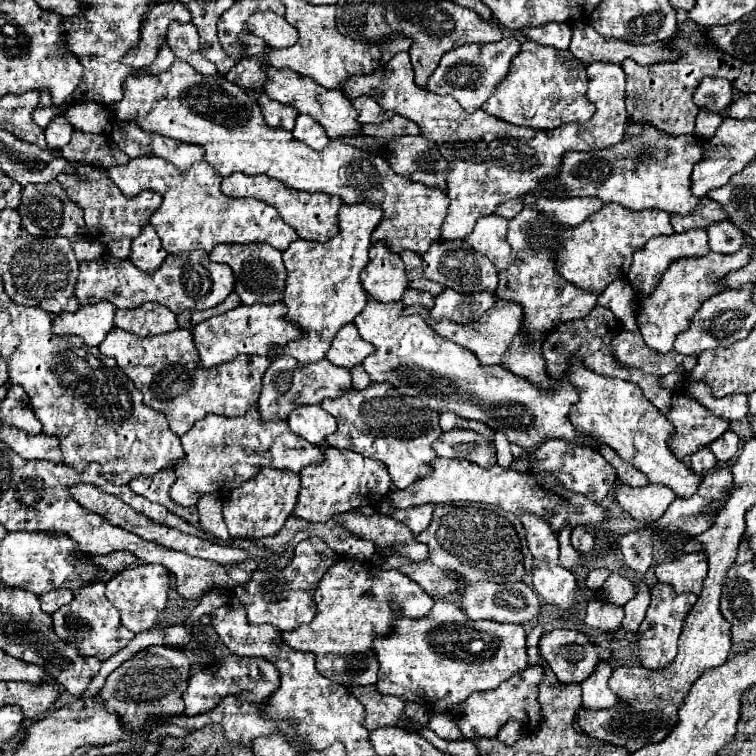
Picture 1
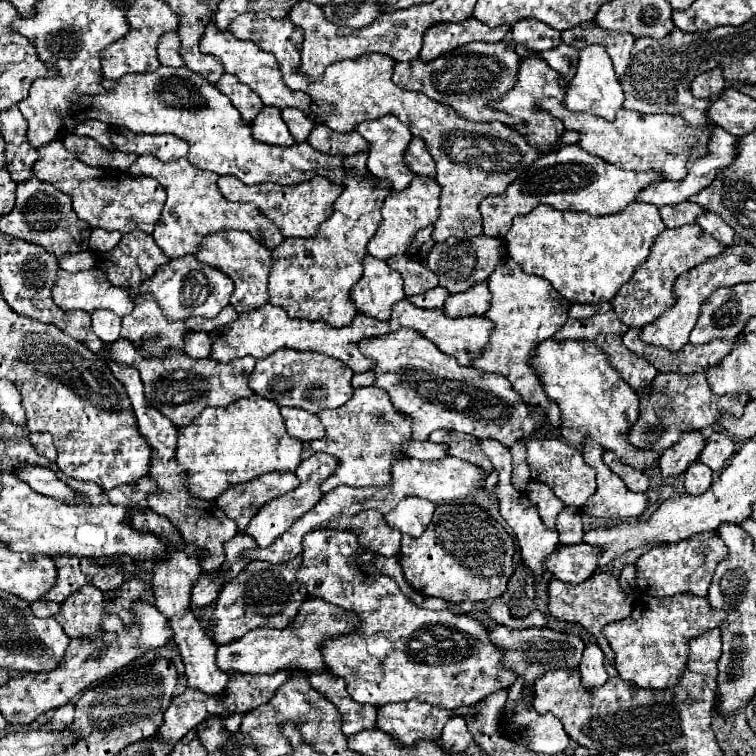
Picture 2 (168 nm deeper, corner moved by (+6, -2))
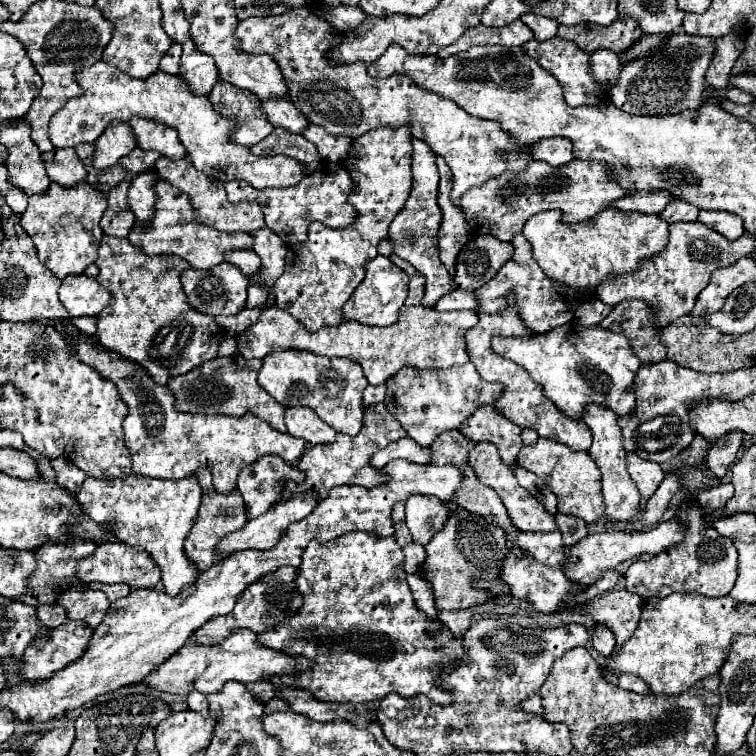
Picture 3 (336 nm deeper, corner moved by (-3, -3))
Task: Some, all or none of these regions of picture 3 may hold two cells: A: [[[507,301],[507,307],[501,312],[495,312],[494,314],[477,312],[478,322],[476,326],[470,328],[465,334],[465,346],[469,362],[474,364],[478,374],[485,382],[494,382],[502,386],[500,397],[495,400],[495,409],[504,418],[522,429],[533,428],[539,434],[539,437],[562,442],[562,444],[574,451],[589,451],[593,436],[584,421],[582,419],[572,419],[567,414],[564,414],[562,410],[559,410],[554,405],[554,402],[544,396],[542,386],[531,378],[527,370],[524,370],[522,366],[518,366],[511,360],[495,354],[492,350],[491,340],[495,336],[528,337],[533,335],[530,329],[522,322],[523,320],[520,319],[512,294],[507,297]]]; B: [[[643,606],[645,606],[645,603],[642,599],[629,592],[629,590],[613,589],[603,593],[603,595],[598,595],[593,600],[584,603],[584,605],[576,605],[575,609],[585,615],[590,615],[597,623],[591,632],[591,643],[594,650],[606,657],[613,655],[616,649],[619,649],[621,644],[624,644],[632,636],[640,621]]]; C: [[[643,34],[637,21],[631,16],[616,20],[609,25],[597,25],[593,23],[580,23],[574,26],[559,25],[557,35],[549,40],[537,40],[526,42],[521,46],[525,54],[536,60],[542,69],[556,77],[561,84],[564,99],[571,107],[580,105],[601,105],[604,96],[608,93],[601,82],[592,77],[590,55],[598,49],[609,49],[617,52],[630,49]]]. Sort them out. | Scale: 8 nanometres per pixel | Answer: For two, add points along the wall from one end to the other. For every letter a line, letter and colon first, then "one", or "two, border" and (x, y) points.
A: one
B: two, border (597, 624), (602, 623), (611, 630), (615, 636), (616, 648)
C: two, border (556, 35), (573, 41), (581, 49), (591, 54)

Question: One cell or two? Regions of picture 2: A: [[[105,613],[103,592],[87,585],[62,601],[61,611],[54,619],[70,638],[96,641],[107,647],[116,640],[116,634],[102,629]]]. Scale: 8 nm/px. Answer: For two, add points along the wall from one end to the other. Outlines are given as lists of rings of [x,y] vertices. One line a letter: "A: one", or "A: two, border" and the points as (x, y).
A: one

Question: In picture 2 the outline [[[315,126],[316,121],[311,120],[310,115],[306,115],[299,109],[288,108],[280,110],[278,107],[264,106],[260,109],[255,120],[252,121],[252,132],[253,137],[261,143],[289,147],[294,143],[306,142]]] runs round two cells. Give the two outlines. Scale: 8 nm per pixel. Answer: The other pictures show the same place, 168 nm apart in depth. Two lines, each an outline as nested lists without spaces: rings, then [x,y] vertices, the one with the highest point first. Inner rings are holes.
[[[262,107],[255,120],[252,121],[252,132],[253,137],[261,143],[284,147],[289,147],[295,143],[278,107]]]
[[[282,109],[281,117],[287,124],[295,143],[306,142],[307,138],[310,137],[311,131],[316,126],[316,121],[311,120],[310,115],[306,115],[299,109]]]

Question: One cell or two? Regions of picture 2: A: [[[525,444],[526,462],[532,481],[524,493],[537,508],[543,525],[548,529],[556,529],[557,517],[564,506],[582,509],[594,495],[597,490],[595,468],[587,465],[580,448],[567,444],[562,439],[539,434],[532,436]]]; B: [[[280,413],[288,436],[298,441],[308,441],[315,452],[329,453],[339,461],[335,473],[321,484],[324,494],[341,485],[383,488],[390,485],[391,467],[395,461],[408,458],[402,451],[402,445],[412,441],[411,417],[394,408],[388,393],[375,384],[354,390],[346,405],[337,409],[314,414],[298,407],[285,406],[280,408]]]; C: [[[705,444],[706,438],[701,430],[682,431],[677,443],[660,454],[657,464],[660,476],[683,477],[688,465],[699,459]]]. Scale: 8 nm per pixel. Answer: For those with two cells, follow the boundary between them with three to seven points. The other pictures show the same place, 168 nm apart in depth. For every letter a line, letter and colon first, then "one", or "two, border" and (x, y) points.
A: two, border (532, 481), (535, 480), (545, 484), (564, 505)
B: two, border (318, 414), (318, 419), (325, 431), (320, 438), (314, 438), (310, 442)
C: one

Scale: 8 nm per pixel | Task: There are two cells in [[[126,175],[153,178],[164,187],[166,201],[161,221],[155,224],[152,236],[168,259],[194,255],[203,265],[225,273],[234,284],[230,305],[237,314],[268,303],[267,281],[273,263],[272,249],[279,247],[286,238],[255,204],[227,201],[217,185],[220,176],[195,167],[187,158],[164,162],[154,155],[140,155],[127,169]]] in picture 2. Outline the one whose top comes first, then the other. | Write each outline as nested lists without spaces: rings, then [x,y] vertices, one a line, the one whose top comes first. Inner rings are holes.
[[[140,155],[127,169],[126,175],[153,178],[164,187],[166,201],[161,221],[155,224],[153,240],[168,259],[178,259],[183,255],[194,255],[212,233],[227,230],[246,231],[251,237],[268,249],[275,249],[285,241],[283,233],[268,219],[255,204],[249,202],[229,202],[223,197],[217,181],[219,175],[195,167],[187,158],[178,161],[159,161],[154,155]]]
[[[227,230],[212,233],[207,236],[206,241],[198,248],[198,253],[194,257],[209,267],[215,267],[227,277],[230,277],[234,284],[233,294],[230,297],[230,305],[233,305],[237,314],[258,309],[268,303],[267,281],[272,268],[272,250],[256,241],[251,234],[246,231]]]

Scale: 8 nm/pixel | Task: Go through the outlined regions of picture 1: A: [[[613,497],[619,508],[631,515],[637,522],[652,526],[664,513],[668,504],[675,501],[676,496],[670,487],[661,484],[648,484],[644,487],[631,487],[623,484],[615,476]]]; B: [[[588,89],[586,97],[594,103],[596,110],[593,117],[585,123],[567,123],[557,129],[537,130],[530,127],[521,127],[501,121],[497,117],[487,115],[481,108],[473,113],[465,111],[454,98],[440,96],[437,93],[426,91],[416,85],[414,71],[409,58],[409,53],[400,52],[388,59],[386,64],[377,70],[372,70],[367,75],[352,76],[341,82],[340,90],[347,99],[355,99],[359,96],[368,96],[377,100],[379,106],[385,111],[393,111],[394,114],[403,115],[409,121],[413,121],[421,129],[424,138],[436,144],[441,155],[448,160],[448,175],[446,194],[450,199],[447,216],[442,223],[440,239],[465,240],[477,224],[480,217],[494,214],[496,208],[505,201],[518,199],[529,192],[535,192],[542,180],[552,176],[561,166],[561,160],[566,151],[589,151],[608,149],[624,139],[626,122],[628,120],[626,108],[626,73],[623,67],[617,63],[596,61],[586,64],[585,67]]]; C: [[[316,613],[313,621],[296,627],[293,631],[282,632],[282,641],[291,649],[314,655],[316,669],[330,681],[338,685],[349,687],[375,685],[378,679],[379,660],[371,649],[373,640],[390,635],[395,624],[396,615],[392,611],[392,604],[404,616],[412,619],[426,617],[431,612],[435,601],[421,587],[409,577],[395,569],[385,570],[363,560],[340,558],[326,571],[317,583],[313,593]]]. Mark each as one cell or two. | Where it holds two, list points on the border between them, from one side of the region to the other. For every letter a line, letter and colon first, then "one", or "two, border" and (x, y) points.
A: one
B: one
C: one

